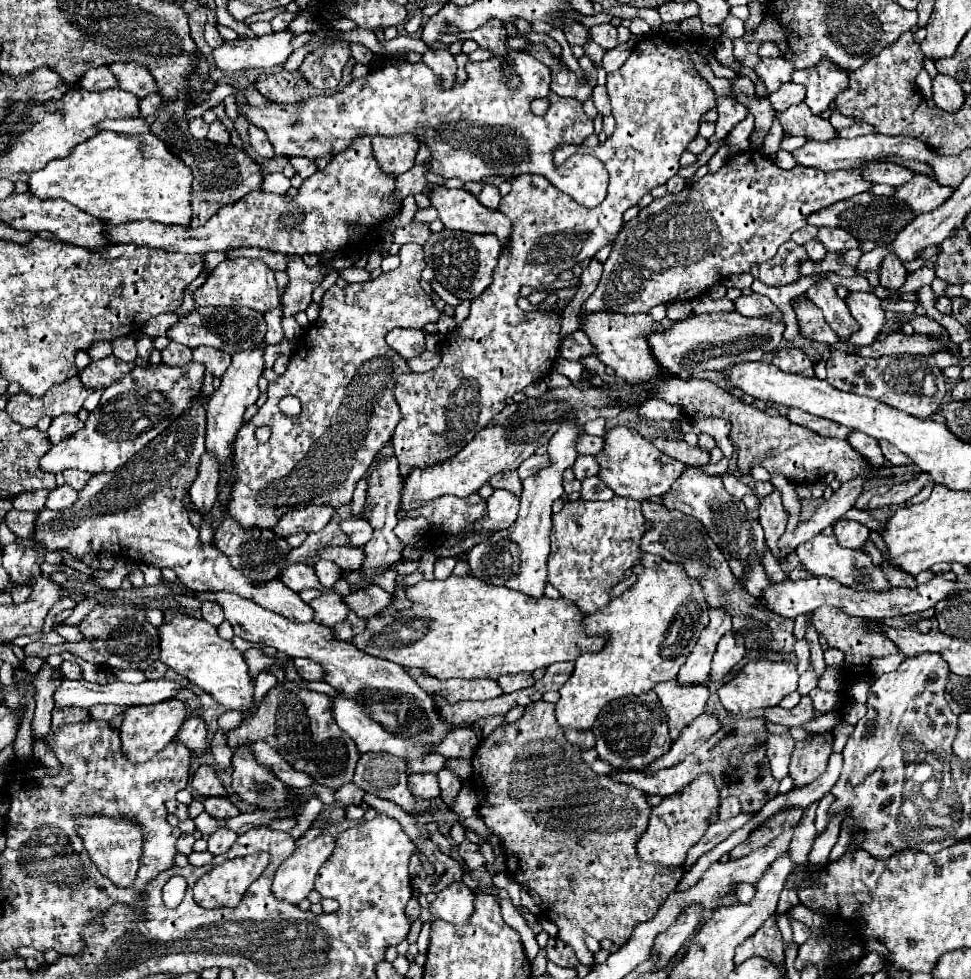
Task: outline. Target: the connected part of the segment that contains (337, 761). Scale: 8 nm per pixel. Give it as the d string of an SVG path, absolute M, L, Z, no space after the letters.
M289 679L271 687L263 695L257 713L237 729L227 731L227 747L233 749L239 743L259 739L265 739L273 749L277 749L297 771L313 775L319 785L341 785L353 779L359 751L353 739L337 727L333 719L333 699L325 693L303 689Z

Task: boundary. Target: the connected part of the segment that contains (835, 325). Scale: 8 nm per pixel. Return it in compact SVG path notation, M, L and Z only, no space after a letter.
M823 283L823 287L811 287L807 291L809 299L823 311L825 321L837 333L841 343L849 343L849 337L859 331L857 321L847 309L847 303L837 295L831 283Z

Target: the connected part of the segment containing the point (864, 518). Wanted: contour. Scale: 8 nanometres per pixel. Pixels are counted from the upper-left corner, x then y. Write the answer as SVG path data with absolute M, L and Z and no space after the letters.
M851 507L851 511L845 513L841 519L843 519L843 521L845 521L845 519L847 519L847 521L859 521L859 523L867 525L867 527L873 529L873 531L883 531L883 529L885 529L885 523L881 523L879 519L875 519L873 513L871 513L869 509L857 509L857 507Z

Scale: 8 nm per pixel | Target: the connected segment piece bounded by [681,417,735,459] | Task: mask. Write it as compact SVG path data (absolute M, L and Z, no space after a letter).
M713 417L713 419L703 419L703 421L687 421L687 419L683 419L681 421L681 427L683 427L683 433L707 433L707 435L711 435L715 441L717 441L717 447L723 451L723 455L729 459L731 455L733 455L733 445L731 445L731 441L729 441L729 429L731 429L731 425L725 421L725 419L717 419L717 417Z

